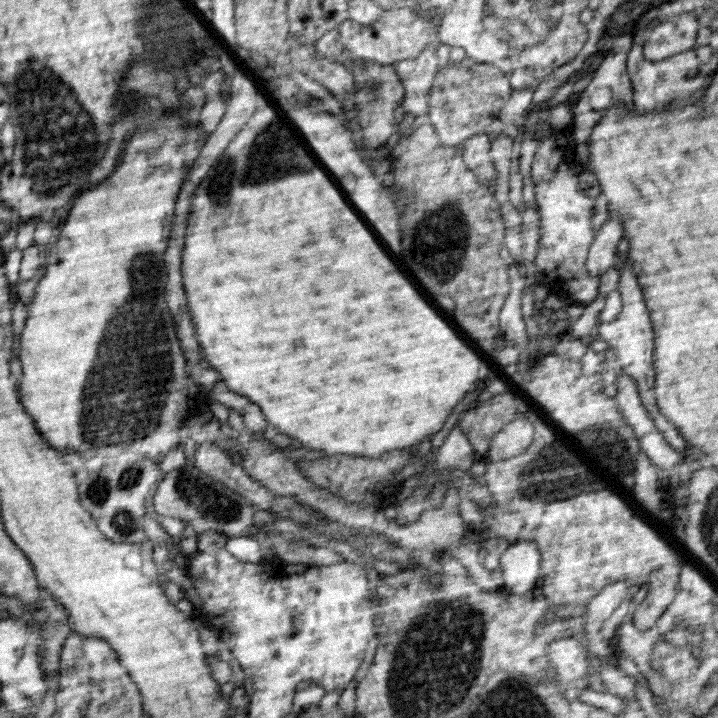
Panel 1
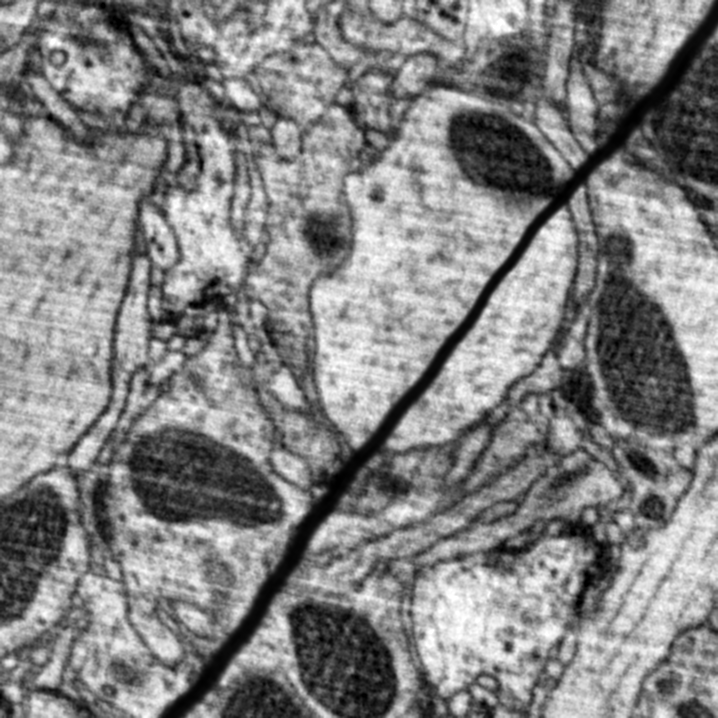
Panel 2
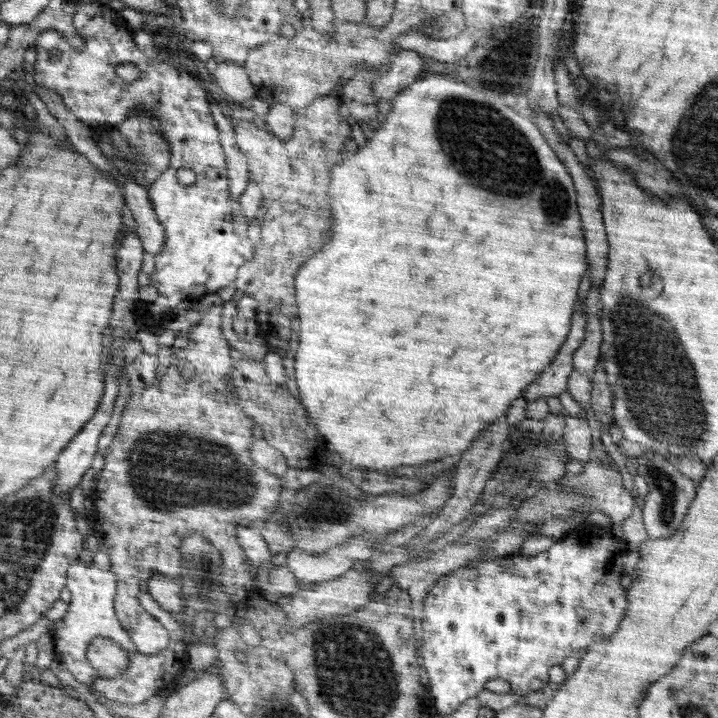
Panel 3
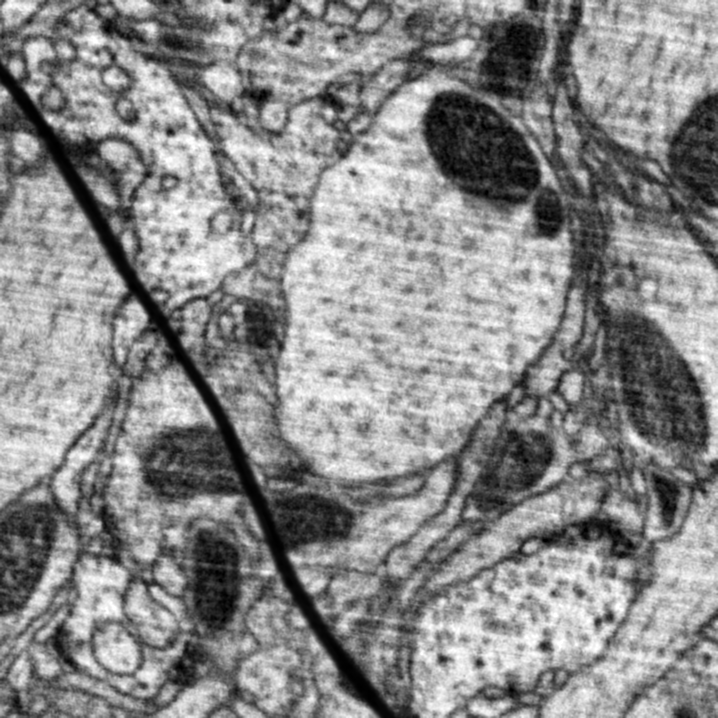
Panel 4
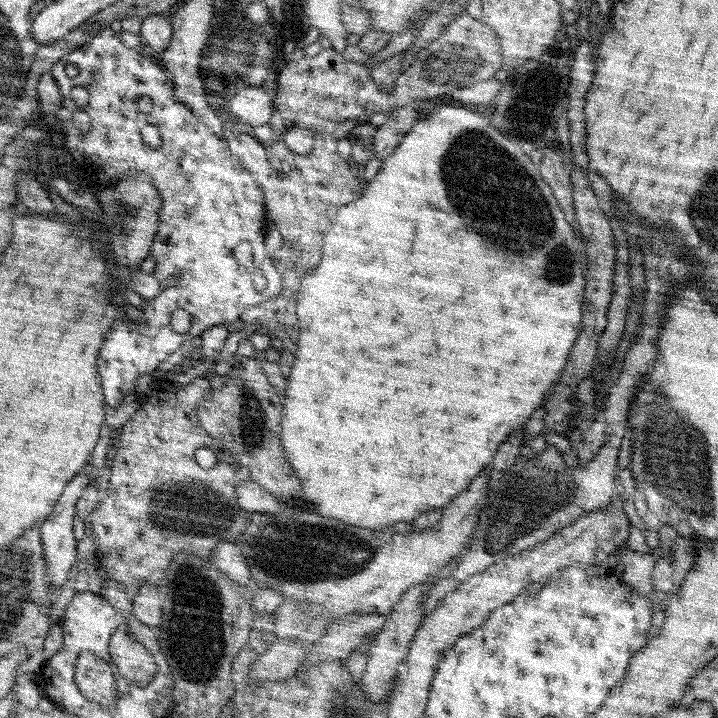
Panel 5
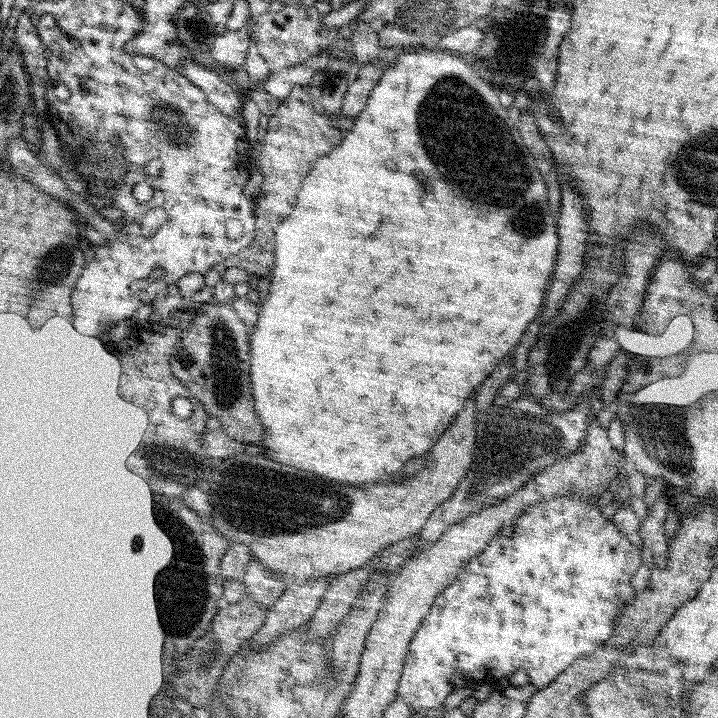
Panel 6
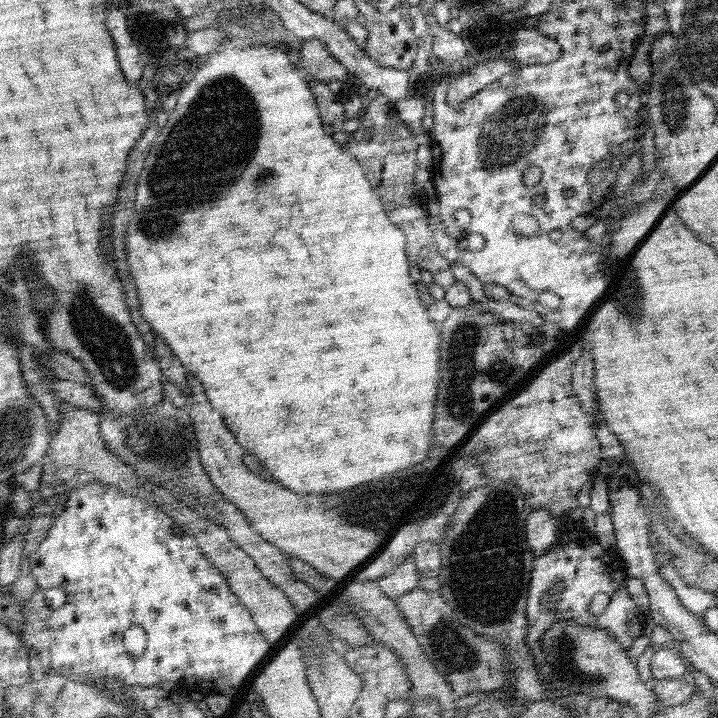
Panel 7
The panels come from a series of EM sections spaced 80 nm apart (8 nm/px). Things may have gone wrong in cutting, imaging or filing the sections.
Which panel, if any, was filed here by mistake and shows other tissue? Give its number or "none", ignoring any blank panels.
none

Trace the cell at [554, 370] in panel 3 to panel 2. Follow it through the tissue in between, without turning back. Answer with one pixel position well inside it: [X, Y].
[547, 378]

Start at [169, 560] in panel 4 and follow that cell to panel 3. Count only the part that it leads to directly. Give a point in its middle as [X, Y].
[166, 592]

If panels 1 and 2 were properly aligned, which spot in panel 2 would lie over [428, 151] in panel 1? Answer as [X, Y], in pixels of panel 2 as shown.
[333, 143]

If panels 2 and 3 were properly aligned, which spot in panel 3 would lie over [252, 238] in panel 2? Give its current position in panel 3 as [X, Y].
[244, 232]

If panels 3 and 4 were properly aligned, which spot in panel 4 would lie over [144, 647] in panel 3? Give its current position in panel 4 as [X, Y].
[156, 640]

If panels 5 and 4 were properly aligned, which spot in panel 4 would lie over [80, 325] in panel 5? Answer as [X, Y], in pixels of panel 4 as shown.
[90, 283]

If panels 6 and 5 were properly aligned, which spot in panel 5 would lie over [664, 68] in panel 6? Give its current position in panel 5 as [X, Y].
[688, 119]

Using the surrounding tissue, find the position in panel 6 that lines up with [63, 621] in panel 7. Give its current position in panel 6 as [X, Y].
[612, 619]

